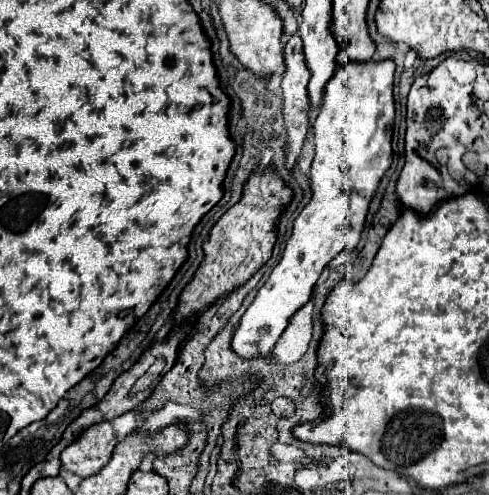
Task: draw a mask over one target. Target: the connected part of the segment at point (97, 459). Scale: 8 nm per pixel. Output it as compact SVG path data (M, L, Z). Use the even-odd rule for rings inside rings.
M97 423L61 451L61 467L81 479L97 475L111 461L115 445L113 427L109 423Z

